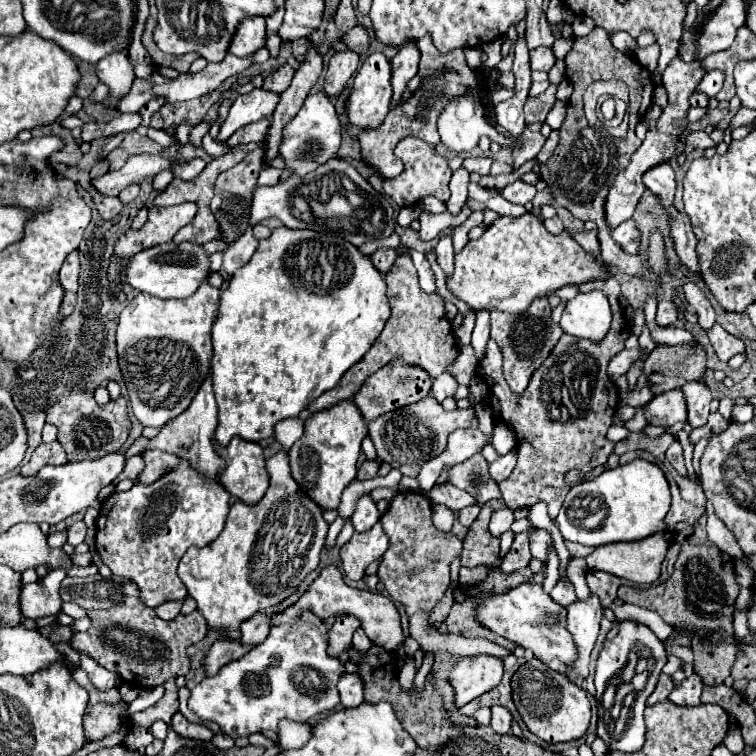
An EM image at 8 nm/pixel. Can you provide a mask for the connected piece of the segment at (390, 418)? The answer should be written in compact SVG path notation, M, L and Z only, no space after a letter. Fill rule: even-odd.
M430 394L426 400L418 404L410 404L396 414L382 414L374 422L368 424L370 438L376 446L378 458L388 462L392 468L398 468L404 476L418 476L424 462L440 456L446 448L448 436L458 428L476 428L478 416L472 408L446 412Z

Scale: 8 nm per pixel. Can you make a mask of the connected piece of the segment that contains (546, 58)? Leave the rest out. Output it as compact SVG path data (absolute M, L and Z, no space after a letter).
M540 46L540 48L536 48L536 50L530 52L532 70L544 70L544 72L548 72L554 66L554 62L556 62L556 58L554 58L554 54L552 54L550 48Z

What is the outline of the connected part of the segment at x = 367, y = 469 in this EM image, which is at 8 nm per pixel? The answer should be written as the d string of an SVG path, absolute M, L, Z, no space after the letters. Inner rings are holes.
M366 460L360 468L358 468L358 480L372 480L378 476L380 470L380 462L378 460Z

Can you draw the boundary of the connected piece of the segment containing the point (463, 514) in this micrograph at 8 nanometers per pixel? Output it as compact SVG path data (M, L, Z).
M468 506L468 508L464 508L464 510L460 510L458 512L458 520L464 524L464 526L470 526L474 520L476 520L476 516L480 514L480 506Z

